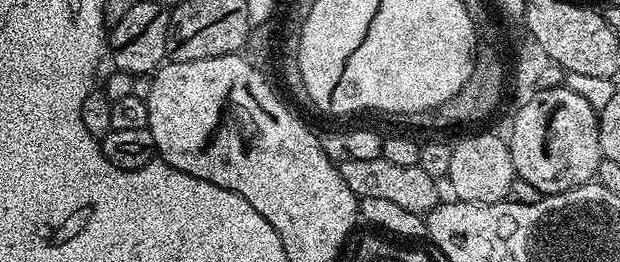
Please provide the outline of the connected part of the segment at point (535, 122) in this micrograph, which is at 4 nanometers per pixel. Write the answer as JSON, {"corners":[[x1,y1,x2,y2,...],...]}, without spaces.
{"corners":[[565,85,535,90,531,99,512,115,514,125,508,142,517,178,542,192,543,196,559,195,591,182,598,174,598,162,604,158,598,136,599,112,580,95]]}

